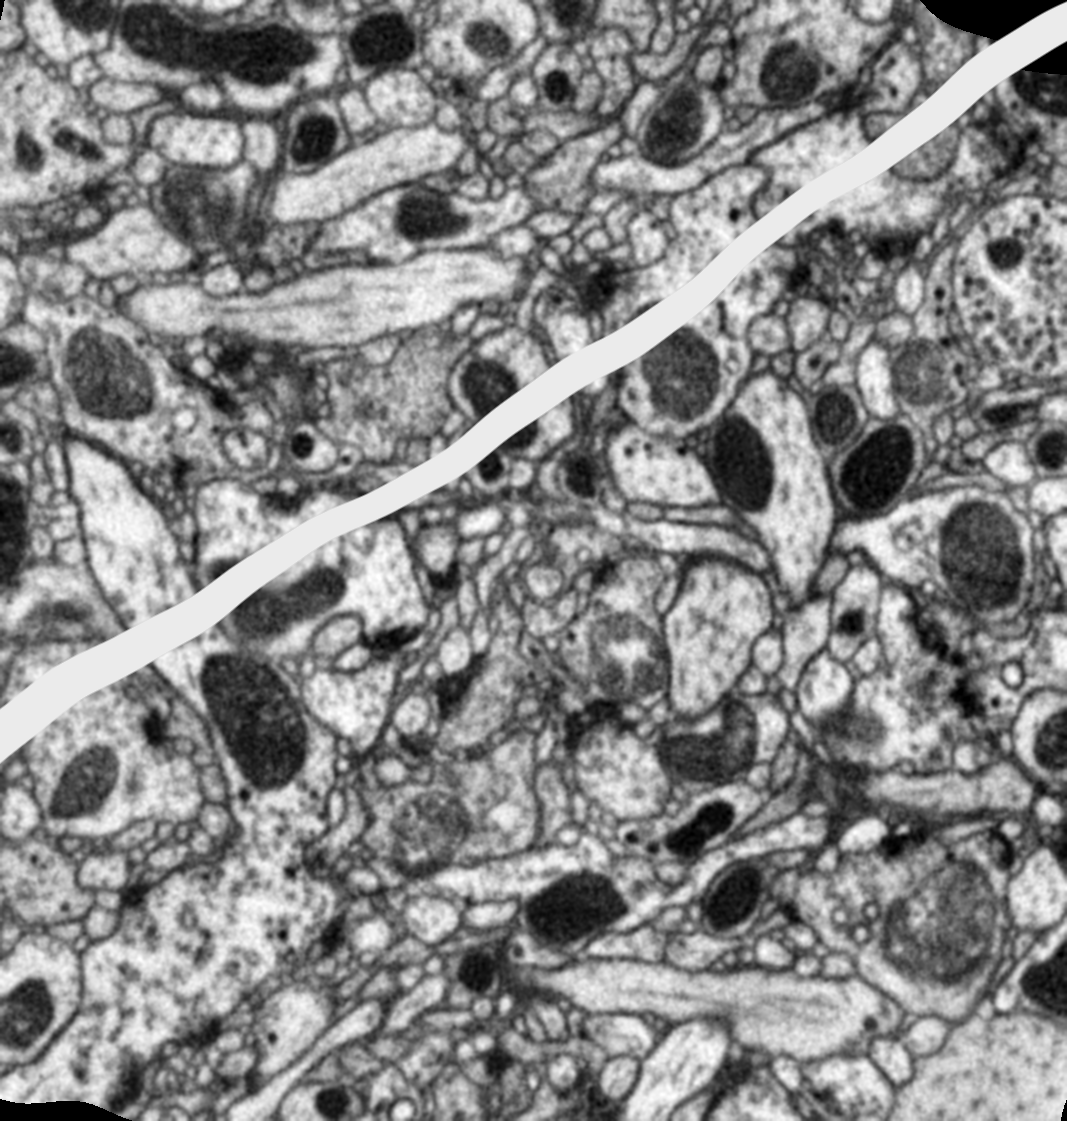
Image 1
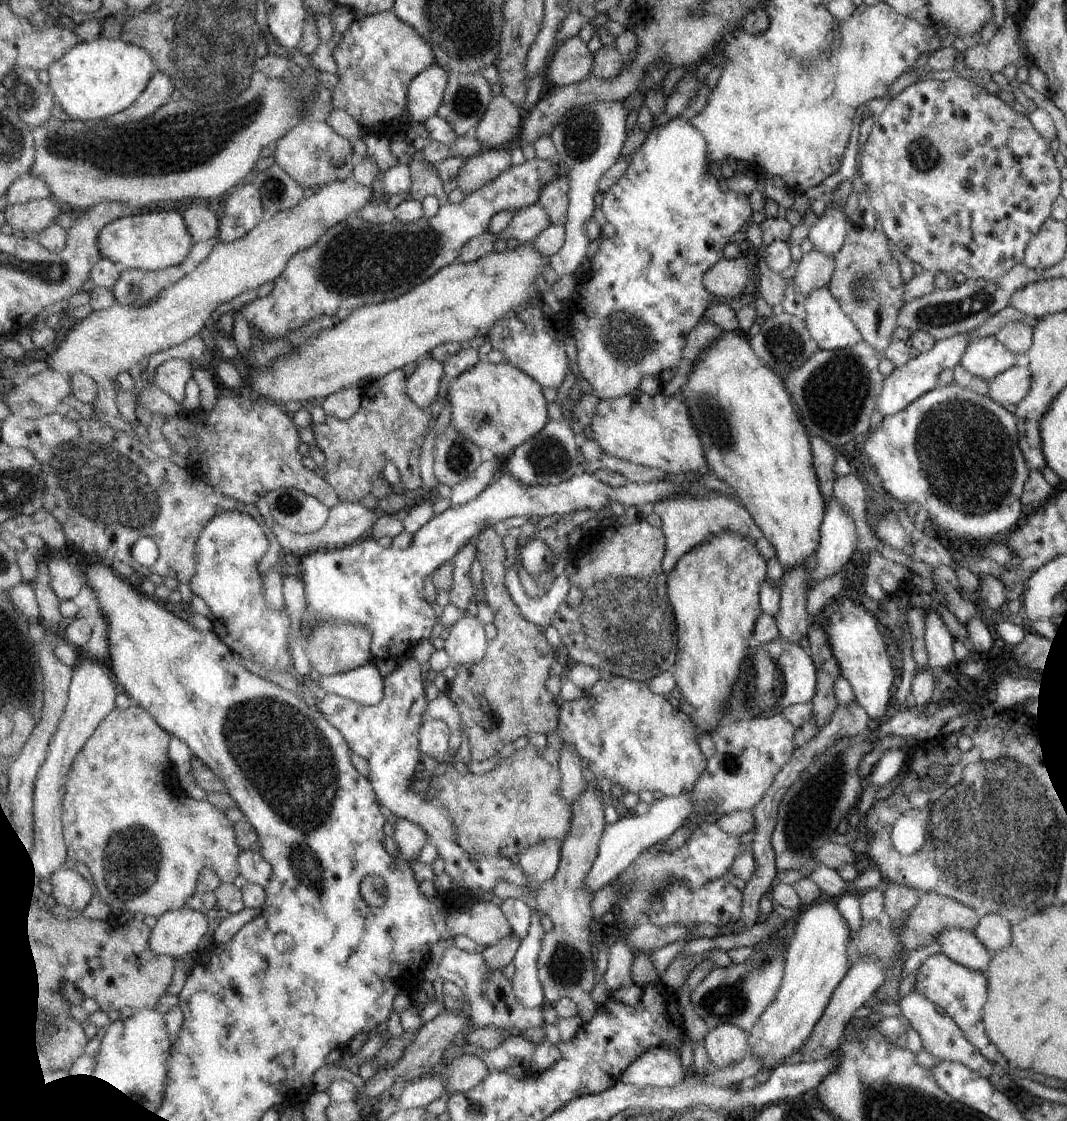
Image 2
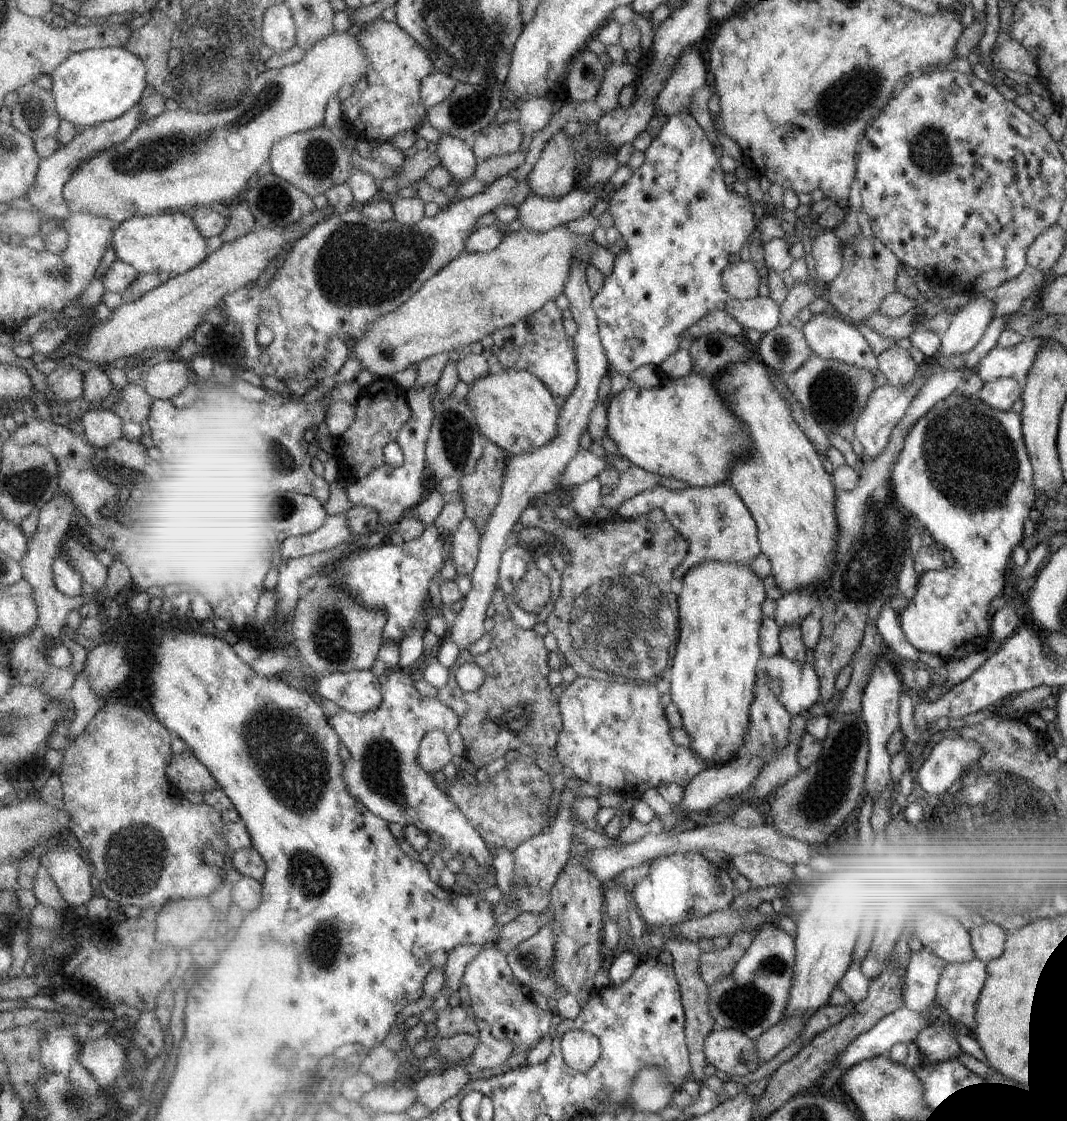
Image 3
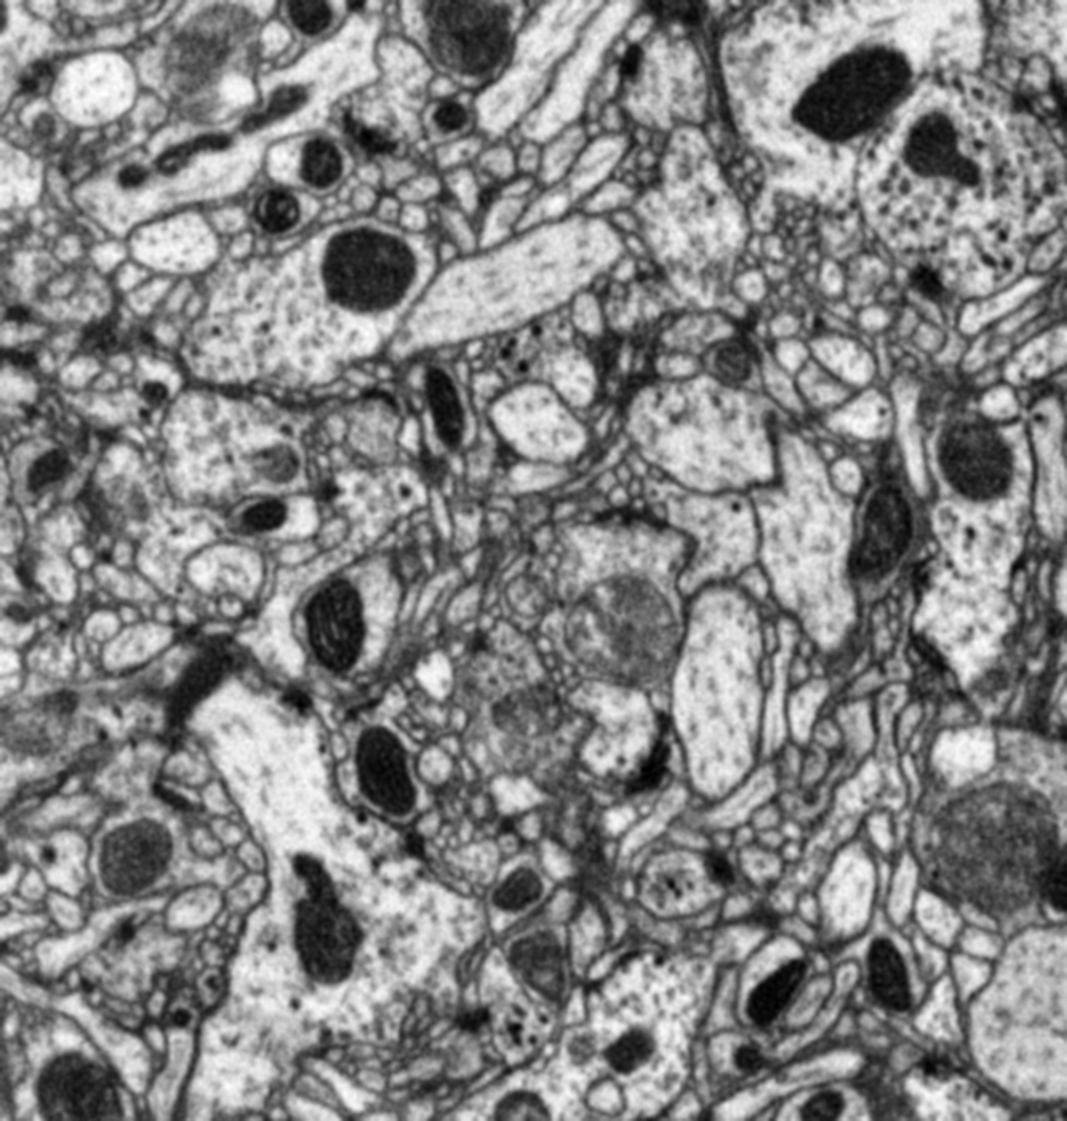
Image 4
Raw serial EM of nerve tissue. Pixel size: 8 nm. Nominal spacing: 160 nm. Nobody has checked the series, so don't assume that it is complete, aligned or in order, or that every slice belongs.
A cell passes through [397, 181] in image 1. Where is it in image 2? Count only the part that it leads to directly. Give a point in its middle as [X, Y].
[112, 341]

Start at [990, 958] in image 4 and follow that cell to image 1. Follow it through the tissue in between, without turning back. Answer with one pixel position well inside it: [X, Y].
[927, 1035]

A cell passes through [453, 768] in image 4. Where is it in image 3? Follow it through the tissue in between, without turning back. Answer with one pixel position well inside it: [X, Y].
[435, 751]

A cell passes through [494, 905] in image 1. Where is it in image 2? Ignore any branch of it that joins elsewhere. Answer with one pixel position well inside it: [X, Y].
[623, 840]

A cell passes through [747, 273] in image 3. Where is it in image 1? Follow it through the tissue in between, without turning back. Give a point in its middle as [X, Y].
[770, 336]

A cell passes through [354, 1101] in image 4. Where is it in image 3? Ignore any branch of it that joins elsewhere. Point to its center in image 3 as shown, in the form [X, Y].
[386, 1099]

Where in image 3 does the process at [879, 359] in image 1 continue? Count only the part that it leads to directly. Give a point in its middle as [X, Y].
[832, 338]

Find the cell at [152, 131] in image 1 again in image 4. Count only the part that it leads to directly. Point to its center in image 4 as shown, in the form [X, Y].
[185, 244]

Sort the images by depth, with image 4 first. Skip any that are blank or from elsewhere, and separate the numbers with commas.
4, 3, 2, 1

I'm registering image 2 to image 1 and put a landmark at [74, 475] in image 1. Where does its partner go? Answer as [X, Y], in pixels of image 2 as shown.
[74, 582]

